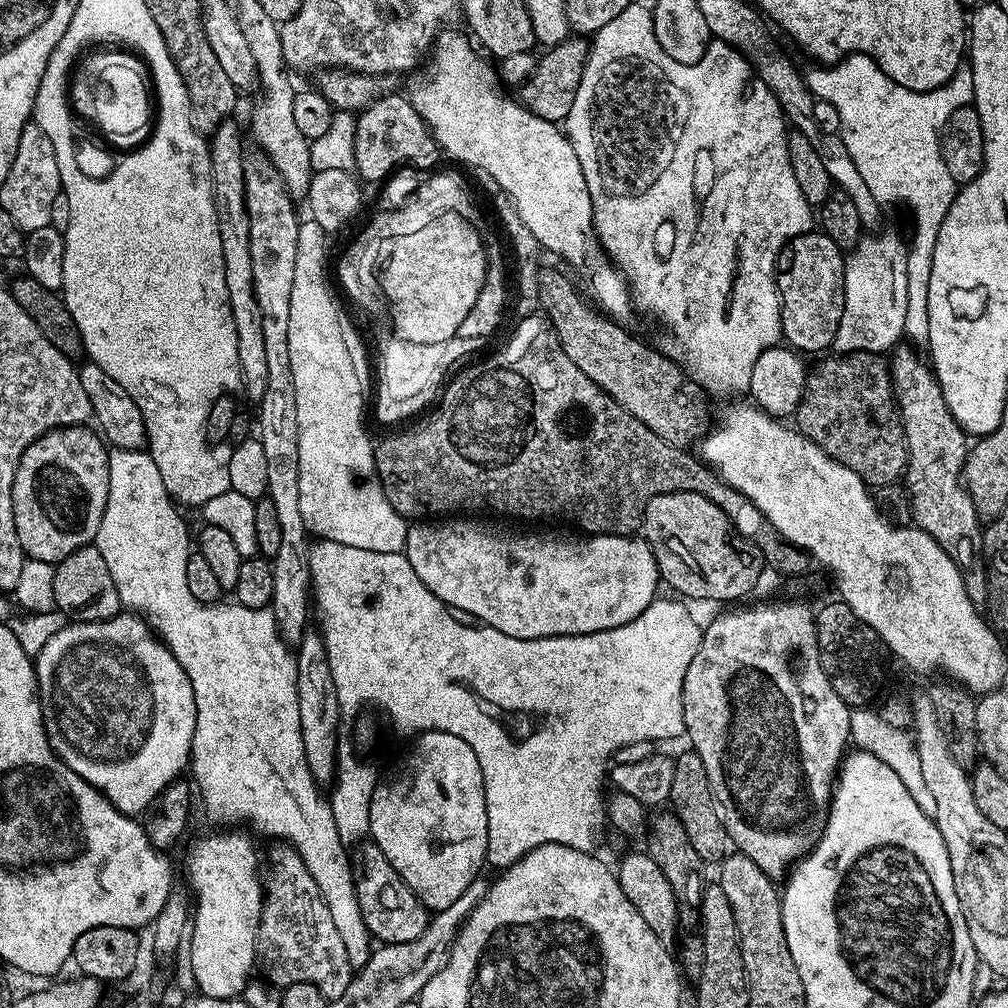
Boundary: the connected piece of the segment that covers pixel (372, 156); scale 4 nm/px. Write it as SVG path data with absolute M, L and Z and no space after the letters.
M389 94L381 100L375 100L369 108L363 109L356 116L356 133L354 134L355 171L359 179L376 184L384 180L395 168L409 164L412 168L435 169L436 159L442 156L440 145L436 143L426 122L414 110L407 95Z

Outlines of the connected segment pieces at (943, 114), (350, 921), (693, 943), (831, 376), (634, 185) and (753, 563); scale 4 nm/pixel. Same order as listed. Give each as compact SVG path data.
M859 54L845 56L820 71L823 72L817 72L814 68L807 69L808 87L814 90L817 97L824 96L826 103L836 107L836 116L840 119L838 134L848 146L850 158L856 160L858 174L863 175L866 186L870 186L874 198L881 206L891 200L894 204L904 203L912 211L912 220L916 225L912 228L912 240L910 236L906 273L907 278L916 278L918 274L924 274L924 268L934 266L936 231L942 226L942 218L952 205L954 181L950 178L950 170L944 168L943 151L938 150L938 130L947 126L954 110L969 107L975 101L971 63L961 63L947 84L929 92L915 92L897 86L893 80L888 79L887 73L881 72L880 67L872 63L871 58Z
M125 448L109 451L108 505L94 543L110 569L114 586L118 586L121 605L147 620L148 627L167 644L174 658L178 658L186 678L190 678L196 707L190 773L198 789L199 803L200 800L204 803L205 814L216 826L236 826L241 820L249 824L244 826L253 833L265 832L292 844L302 862L306 862L310 878L314 878L330 909L330 918L346 946L346 958L350 958L353 969L358 970L371 958L374 941L366 930L366 922L362 922L362 909L356 897L354 860L348 857L349 845L338 838L329 797L320 793L323 792L321 785L310 774L310 766L306 766L302 726L298 722L298 670L293 649L281 638L271 607L244 608L235 602L203 604L190 594L184 565L189 551L188 528L179 511L166 486L162 486L158 466L147 451Z
M665 810L661 816L651 817L650 831L646 837L646 851L654 858L654 862L658 862L658 870L666 874L666 882L670 882L670 890L674 890L676 903L680 906L680 928L684 930L692 928L692 933L685 940L683 937L679 941L678 964L683 975L687 979L689 976L689 981L695 982L702 974L702 962L704 961L704 944L700 941L699 931L696 929L700 927L700 903L706 887L706 879L704 880L706 861L690 843L690 837L686 835L686 826L682 826L677 816L668 810Z
M852 352L844 355L832 354L829 360L824 360L816 369L807 373L807 380L800 394L800 403L795 405L796 412L795 427L806 438L814 441L827 456L842 462L850 470L854 470L864 479L864 483L869 486L881 486L885 484L897 483L905 475L908 462L908 445L904 443L904 423L900 421L900 412L896 408L896 392L892 389L892 369L889 361L883 355L875 352Z
M620 16L610 26L602 26L602 30L595 32L590 40L582 82L578 86L578 94L574 94L574 106L570 106L566 121L566 135L586 174L586 190L590 190L592 203L592 228L608 259L623 272L633 301L639 307L641 304L650 315L657 316L672 331L673 338L684 351L683 363L686 368L688 363L687 371L701 389L744 394L748 392L758 356L766 349L779 345L782 340L780 296L776 293L776 260L788 241L801 232L813 231L814 208L806 202L806 198L802 198L802 190L798 190L798 182L794 182L794 170L790 170L789 129L784 111L766 82L762 82L759 74L750 67L748 57L743 56L737 48L713 39L701 60L693 64L673 62L672 68L668 68L662 79L672 83L668 92L640 92L640 20Z
M667 492L666 494L658 494L654 498L650 498L650 502L646 506L646 514L644 515L644 527L642 529L643 539L648 541L650 550L656 559L656 565L660 571L661 581L665 585L669 584L676 593L681 597L692 600L736 600L732 602L740 602L744 595L755 586L760 580L760 575L766 572L766 565L764 563L764 556L758 549L752 545L752 542L745 538L739 530L730 522L730 518L726 518L726 514L722 514L722 510L718 506L714 506L714 502L710 502L710 498L706 498L697 492Z

